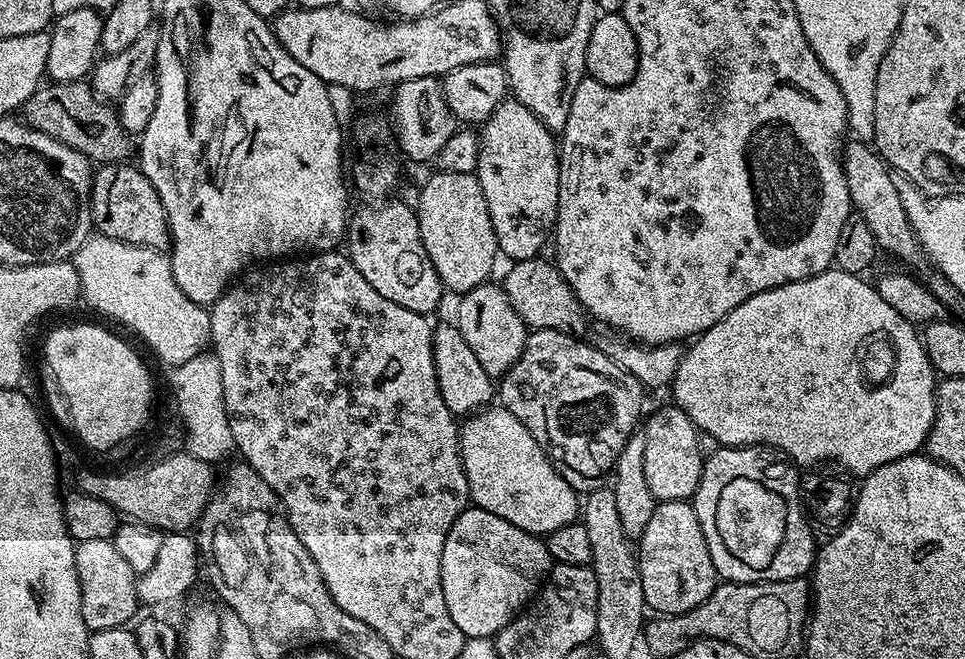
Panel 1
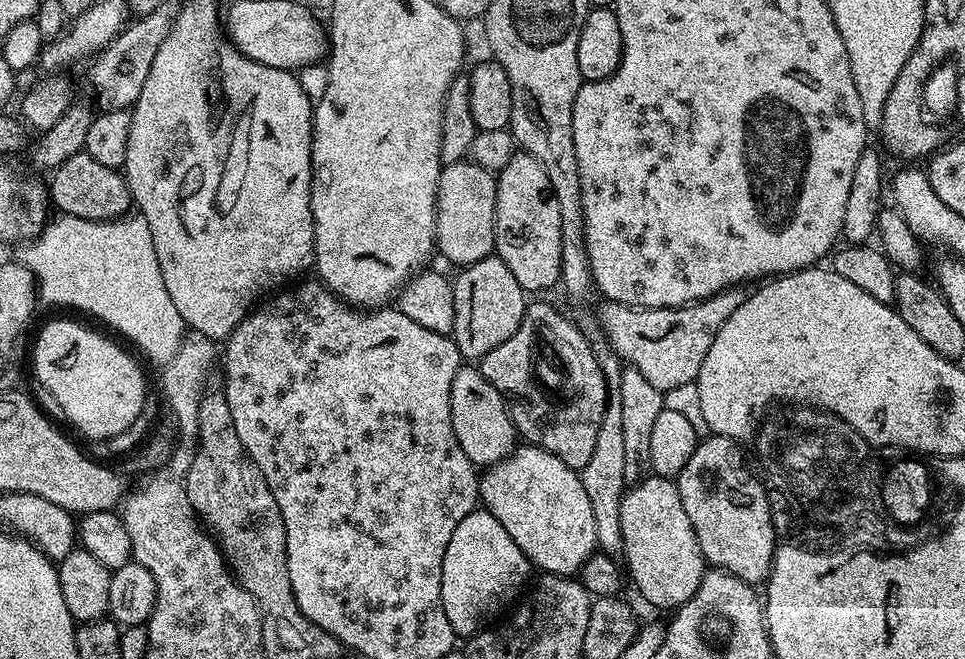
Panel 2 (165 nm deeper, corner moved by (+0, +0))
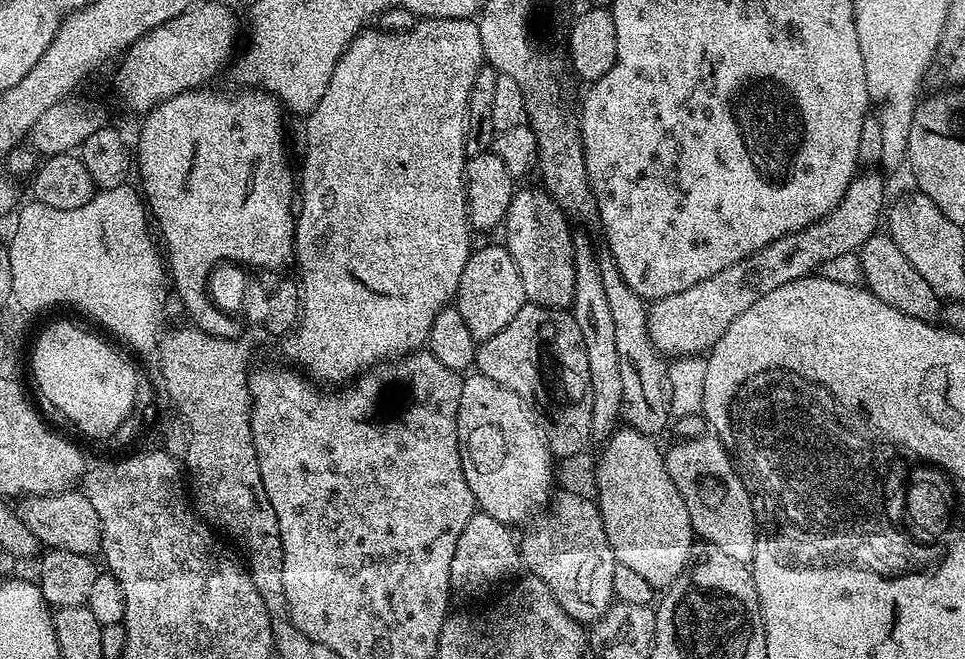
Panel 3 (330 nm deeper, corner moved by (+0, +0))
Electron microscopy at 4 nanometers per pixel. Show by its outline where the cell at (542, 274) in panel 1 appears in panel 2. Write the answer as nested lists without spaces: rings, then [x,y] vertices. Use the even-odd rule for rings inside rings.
[[[735,287],[682,308],[634,308],[630,304],[604,302],[600,308],[600,328],[608,335],[607,347],[625,365],[636,368],[650,386],[665,393],[695,381],[718,330],[722,330],[722,322],[742,306],[744,298],[745,293]]]

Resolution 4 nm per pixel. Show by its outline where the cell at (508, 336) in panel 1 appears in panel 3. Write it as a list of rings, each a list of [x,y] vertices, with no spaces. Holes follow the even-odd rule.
[[[503,243],[488,244],[485,248],[477,247],[470,253],[458,282],[454,306],[458,314],[462,314],[466,327],[477,342],[494,338],[498,330],[506,330],[514,314],[522,310],[527,300],[528,295],[522,286],[522,274],[518,274],[518,266],[514,266],[514,258]]]

